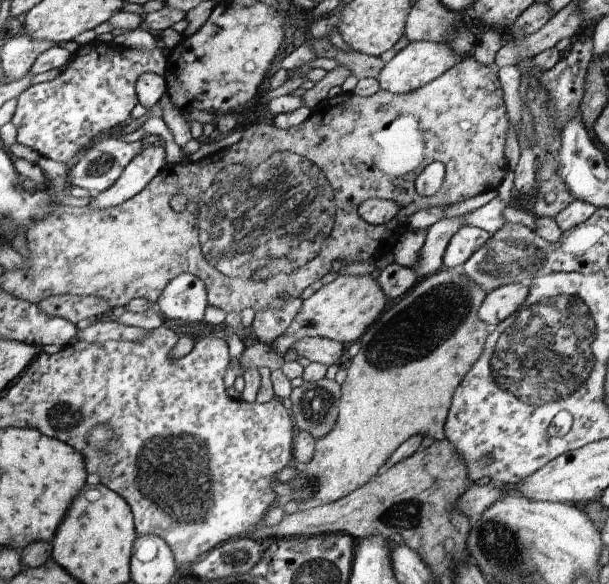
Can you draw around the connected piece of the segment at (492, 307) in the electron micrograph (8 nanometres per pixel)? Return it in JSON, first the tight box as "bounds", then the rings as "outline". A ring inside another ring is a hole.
{"bounds":[478,283,529,329],"outline":[[[512,283],[495,288],[486,295],[478,309],[478,318],[484,320],[491,329],[502,320],[512,316],[529,295],[529,286]]]}

